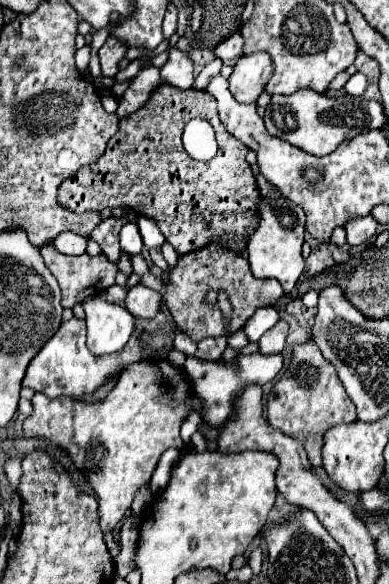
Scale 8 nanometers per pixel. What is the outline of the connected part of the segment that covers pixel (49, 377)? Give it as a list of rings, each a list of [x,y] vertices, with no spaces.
[[[73,317],[65,323],[61,323],[61,327],[53,335],[53,339],[49,339],[49,343],[45,343],[45,347],[35,355],[33,363],[29,363],[29,371],[25,373],[23,387],[33,389],[35,393],[43,393],[49,399],[55,399],[61,395],[83,397],[85,393],[91,393],[99,385],[103,385],[103,381],[117,369],[125,369],[129,363],[133,363],[137,359],[147,359],[147,353],[143,353],[143,349],[139,345],[139,335],[141,335],[141,331],[137,329],[133,333],[131,347],[125,347],[125,351],[121,351],[121,355],[97,357],[85,345],[85,321]]]

